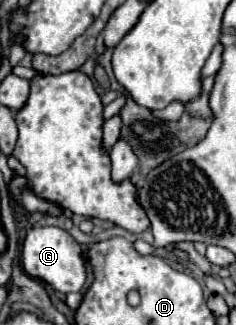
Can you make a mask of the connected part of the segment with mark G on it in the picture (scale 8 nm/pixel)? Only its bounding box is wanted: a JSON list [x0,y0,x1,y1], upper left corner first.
[22,227,86,293]

